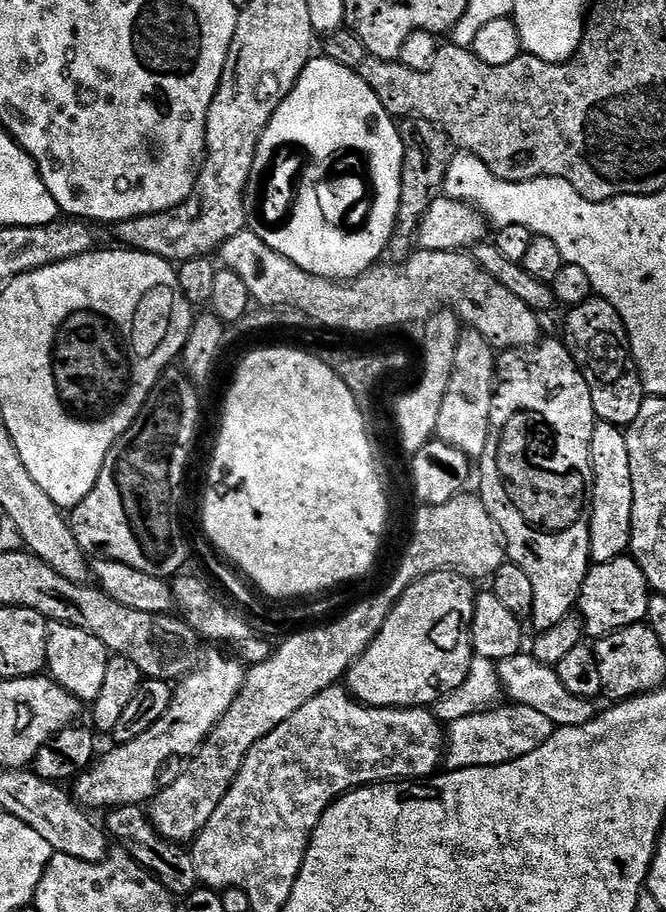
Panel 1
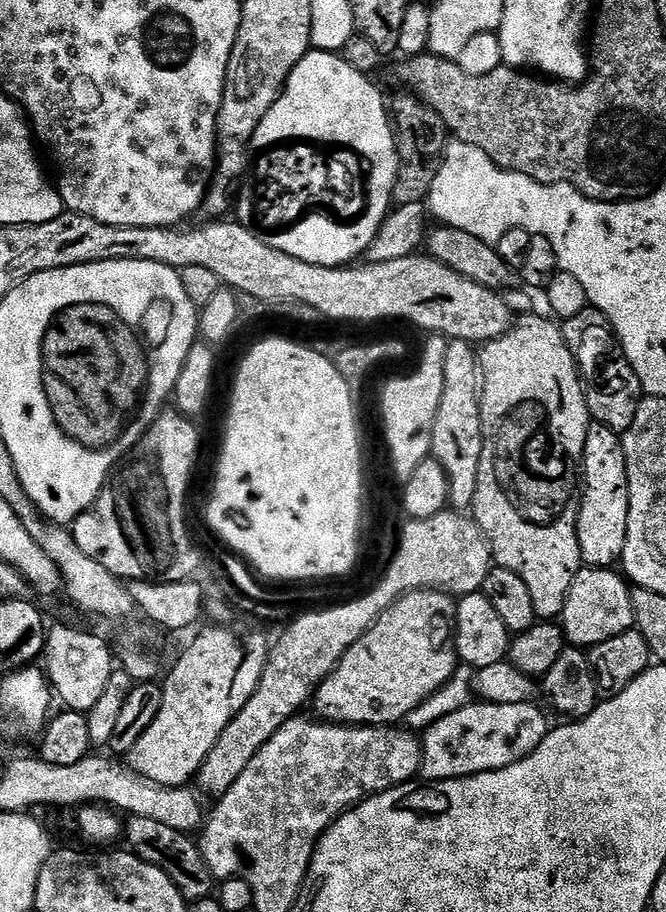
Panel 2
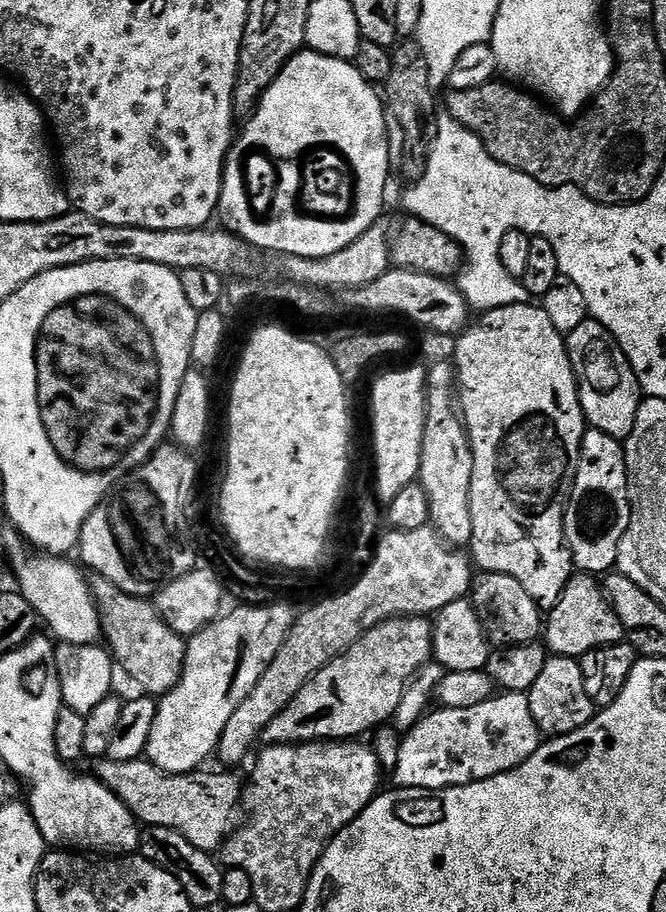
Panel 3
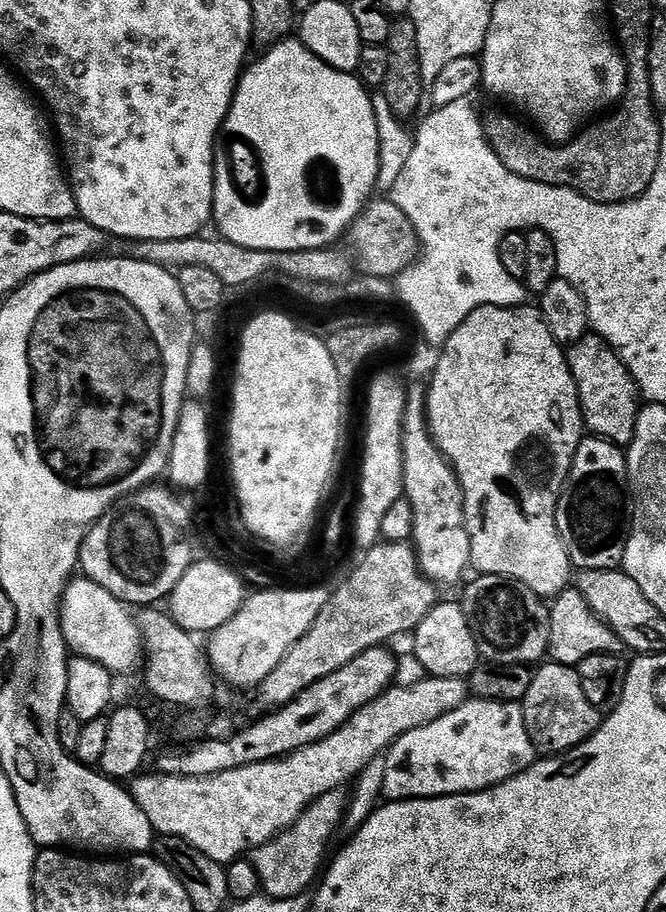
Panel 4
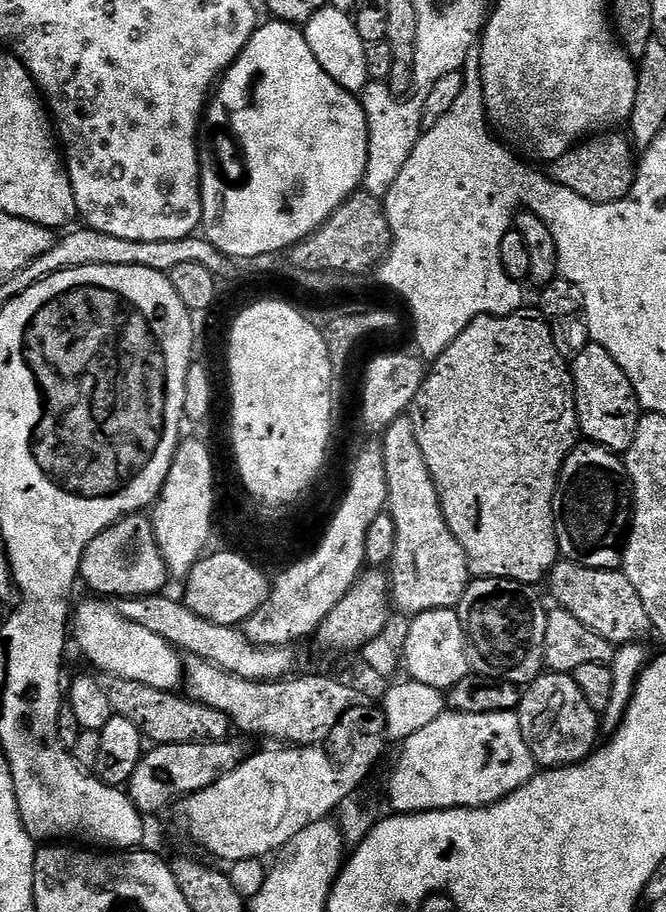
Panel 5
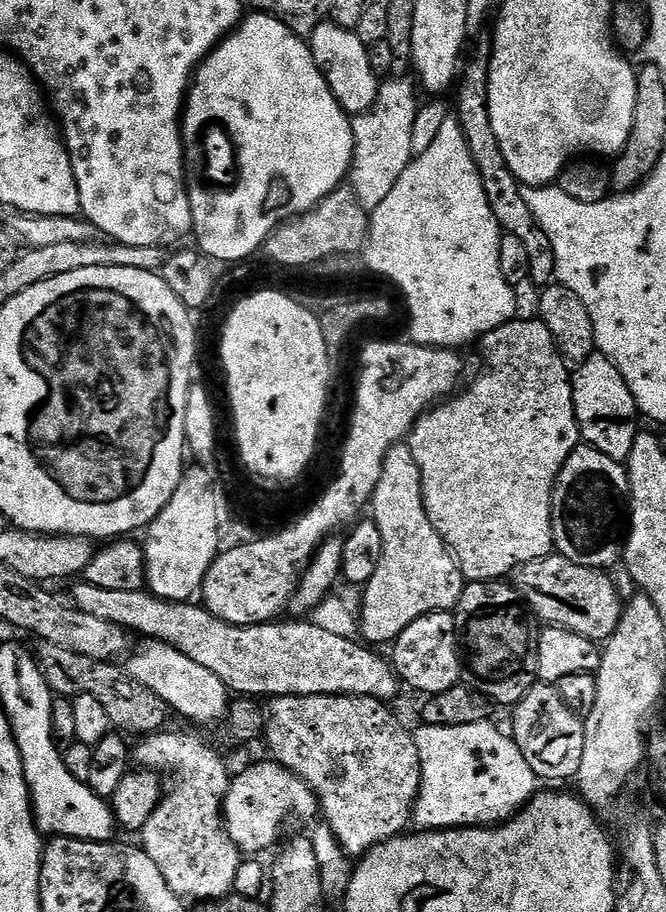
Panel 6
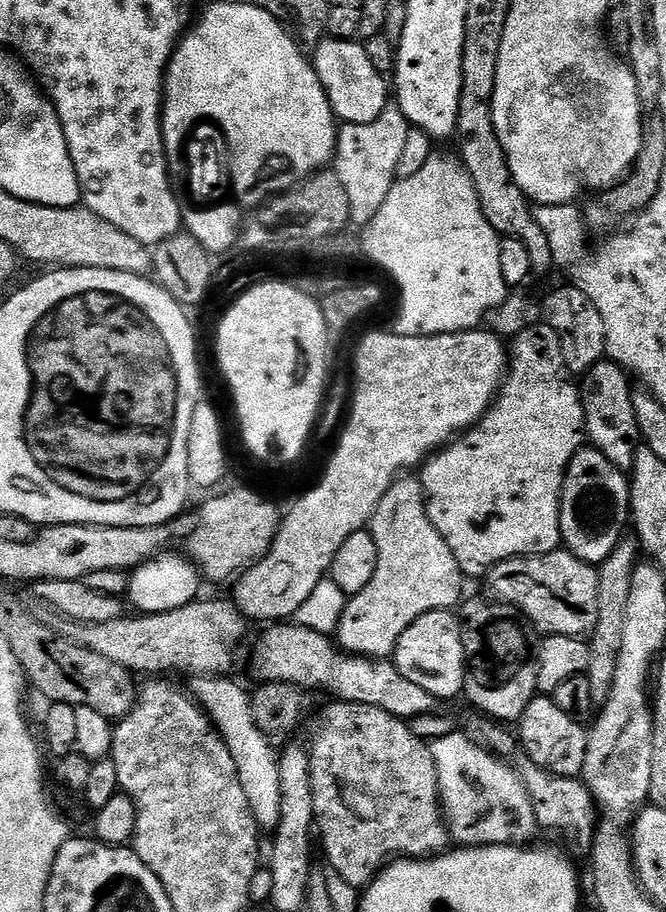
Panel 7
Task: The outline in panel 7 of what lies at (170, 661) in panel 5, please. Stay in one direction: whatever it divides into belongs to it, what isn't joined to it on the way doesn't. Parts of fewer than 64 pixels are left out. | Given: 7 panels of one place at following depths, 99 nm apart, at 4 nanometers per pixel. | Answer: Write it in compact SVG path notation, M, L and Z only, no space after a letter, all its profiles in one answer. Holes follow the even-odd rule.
M223 675L197 676L191 681L190 692L226 742L230 758L234 758L238 782L242 782L242 790L246 790L246 802L250 802L257 829L275 830L280 824L282 802L282 786L278 782L278 752L262 734L262 730L258 730L258 722L252 712L251 695L247 691L244 693L234 681L228 679L232 678Z

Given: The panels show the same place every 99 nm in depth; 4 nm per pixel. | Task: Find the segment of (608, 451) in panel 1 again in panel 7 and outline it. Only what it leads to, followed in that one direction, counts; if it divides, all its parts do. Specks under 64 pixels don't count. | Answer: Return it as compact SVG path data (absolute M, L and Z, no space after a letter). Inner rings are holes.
M591 446L580 448L566 470L560 495L560 538L563 547L582 562L599 566L606 558L610 558L618 542L625 539L624 527L629 527L631 507L632 490L629 477L616 468L614 462L610 462L610 458L606 458L606 454L602 454L598 449Z

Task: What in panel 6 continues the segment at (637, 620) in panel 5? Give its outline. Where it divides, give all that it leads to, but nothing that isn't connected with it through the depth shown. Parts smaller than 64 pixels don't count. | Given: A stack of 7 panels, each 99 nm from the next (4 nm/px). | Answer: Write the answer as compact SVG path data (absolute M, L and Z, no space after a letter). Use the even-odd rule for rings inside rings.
M553 554L521 566L515 573L514 584L545 625L574 630L582 638L604 642L614 634L622 611L620 592L608 575L607 571L578 566L562 555Z

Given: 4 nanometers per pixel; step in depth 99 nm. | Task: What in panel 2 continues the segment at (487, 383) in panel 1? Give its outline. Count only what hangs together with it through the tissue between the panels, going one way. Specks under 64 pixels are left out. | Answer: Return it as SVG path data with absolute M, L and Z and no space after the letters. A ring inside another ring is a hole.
M448 340L446 350L446 370L442 386L442 402L438 402L438 414L432 427L431 459L437 460L448 479L448 502L453 509L471 509L474 494L478 490L478 466L482 462L482 414L480 413L480 361L478 352L466 340Z

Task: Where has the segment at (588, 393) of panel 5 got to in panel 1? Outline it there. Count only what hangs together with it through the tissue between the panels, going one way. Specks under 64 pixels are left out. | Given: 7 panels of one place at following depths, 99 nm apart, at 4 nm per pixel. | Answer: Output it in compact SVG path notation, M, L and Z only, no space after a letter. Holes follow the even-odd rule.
M594 294L577 308L568 308L566 314L562 339L590 386L597 417L605 424L632 424L634 418L638 418L638 410L642 410L646 393L628 346L628 331L618 310Z

